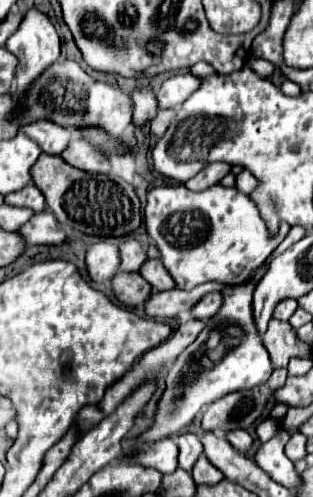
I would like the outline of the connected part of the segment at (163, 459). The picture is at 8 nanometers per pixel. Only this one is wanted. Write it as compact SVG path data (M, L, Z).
M166 438L162 442L152 444L150 448L146 448L144 452L138 452L134 456L134 462L142 464L142 466L150 466L160 470L162 474L170 474L176 470L178 466L178 448L174 444L174 440Z

